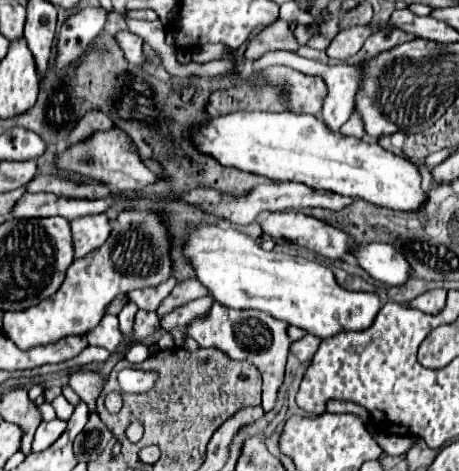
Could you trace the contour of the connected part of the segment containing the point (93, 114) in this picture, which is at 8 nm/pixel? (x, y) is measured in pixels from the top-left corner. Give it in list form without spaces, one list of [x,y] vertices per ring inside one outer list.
[[[88,110],[82,118],[80,118],[80,122],[76,124],[76,128],[74,128],[74,132],[70,132],[70,140],[68,140],[68,144],[74,144],[74,142],[78,142],[78,140],[86,140],[86,136],[92,132],[92,130],[106,130],[106,128],[110,128],[112,126],[112,120],[110,120],[110,116],[108,114],[104,114],[102,110],[98,112],[98,110]]]

